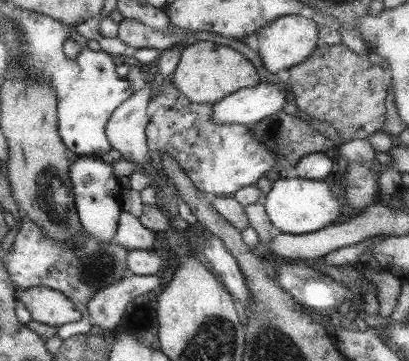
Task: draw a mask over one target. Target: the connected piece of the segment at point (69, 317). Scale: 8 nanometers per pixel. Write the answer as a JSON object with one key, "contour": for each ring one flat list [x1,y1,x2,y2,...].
{"contour":[[34,286,28,290,19,289,17,294,37,322,59,328,82,318,82,313,76,310,68,296,53,288]]}

